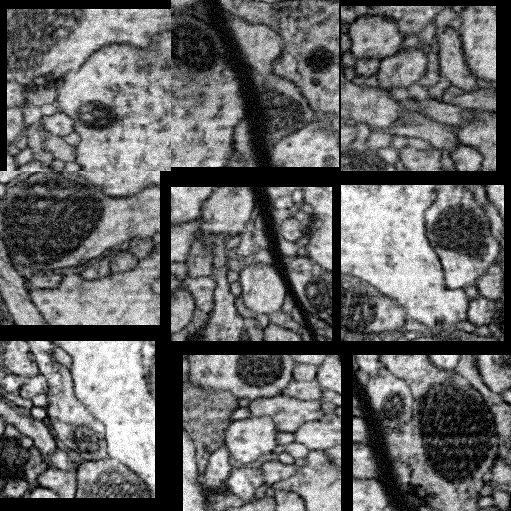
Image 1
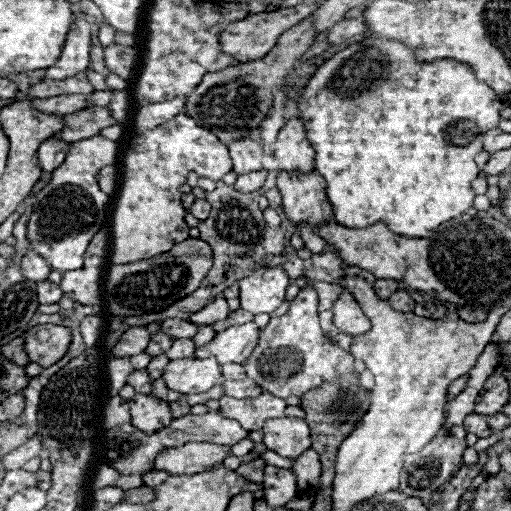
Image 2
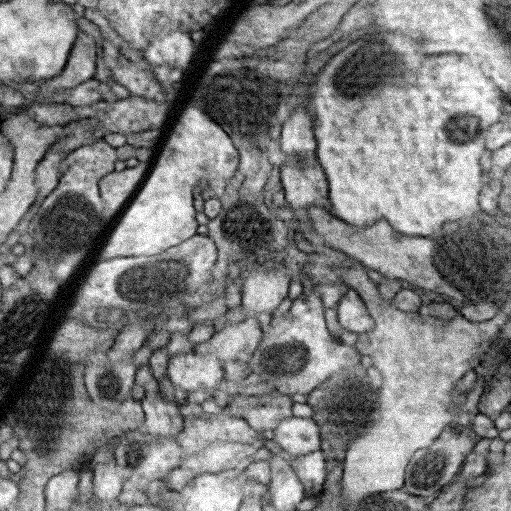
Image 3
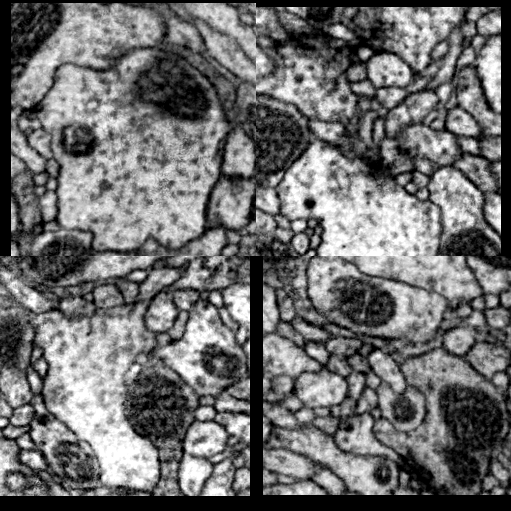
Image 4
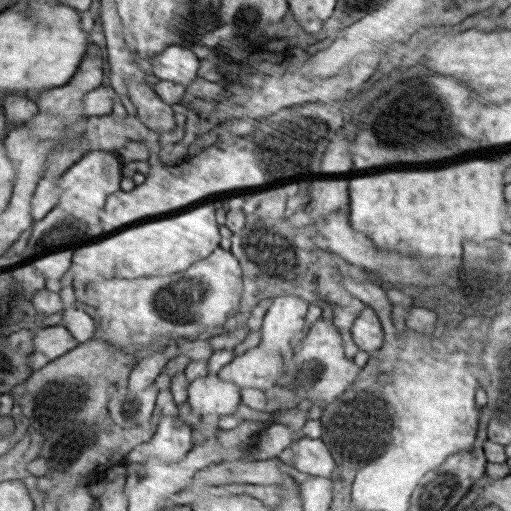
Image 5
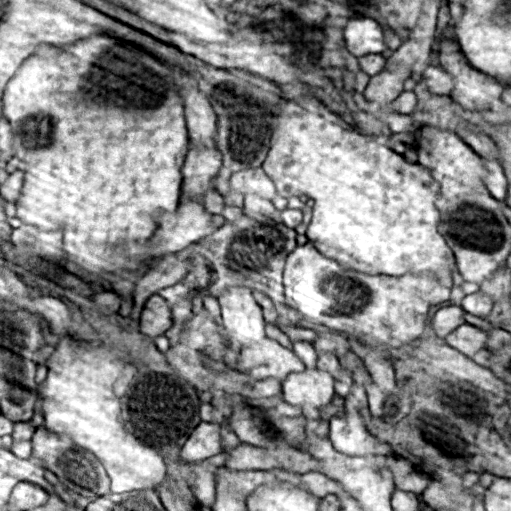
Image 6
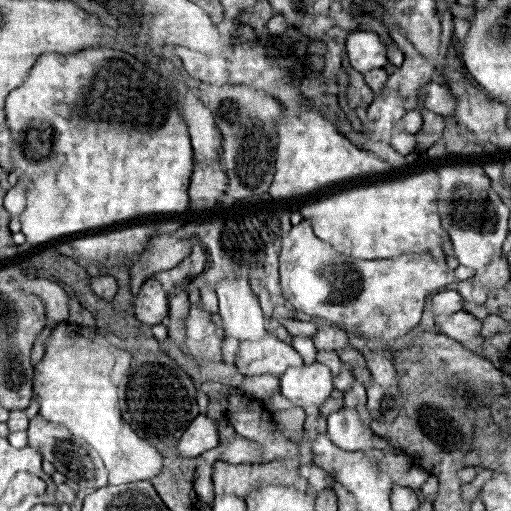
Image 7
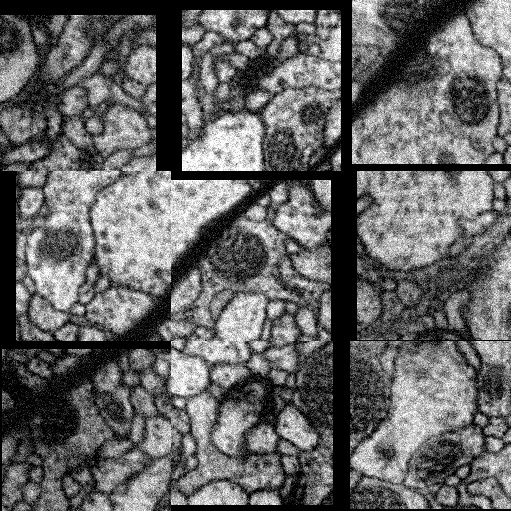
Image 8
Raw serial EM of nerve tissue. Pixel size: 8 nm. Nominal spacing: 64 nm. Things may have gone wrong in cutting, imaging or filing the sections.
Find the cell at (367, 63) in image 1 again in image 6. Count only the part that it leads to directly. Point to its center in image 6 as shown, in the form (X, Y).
(373, 65)

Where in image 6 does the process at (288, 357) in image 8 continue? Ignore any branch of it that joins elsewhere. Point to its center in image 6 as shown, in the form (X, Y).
(230, 384)

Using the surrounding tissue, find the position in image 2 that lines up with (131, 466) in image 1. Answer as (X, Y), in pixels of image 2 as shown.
(371, 496)

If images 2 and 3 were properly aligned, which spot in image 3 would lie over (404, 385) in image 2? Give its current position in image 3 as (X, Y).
(409, 384)

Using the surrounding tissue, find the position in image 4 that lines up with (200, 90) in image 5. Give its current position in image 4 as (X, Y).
(360, 92)

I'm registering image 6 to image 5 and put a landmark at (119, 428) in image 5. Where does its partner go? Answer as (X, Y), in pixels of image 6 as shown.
(401, 422)

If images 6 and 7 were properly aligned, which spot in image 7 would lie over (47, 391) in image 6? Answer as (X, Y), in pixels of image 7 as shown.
(43, 376)

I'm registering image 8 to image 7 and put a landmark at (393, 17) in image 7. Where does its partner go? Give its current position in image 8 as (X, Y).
(112, 26)

